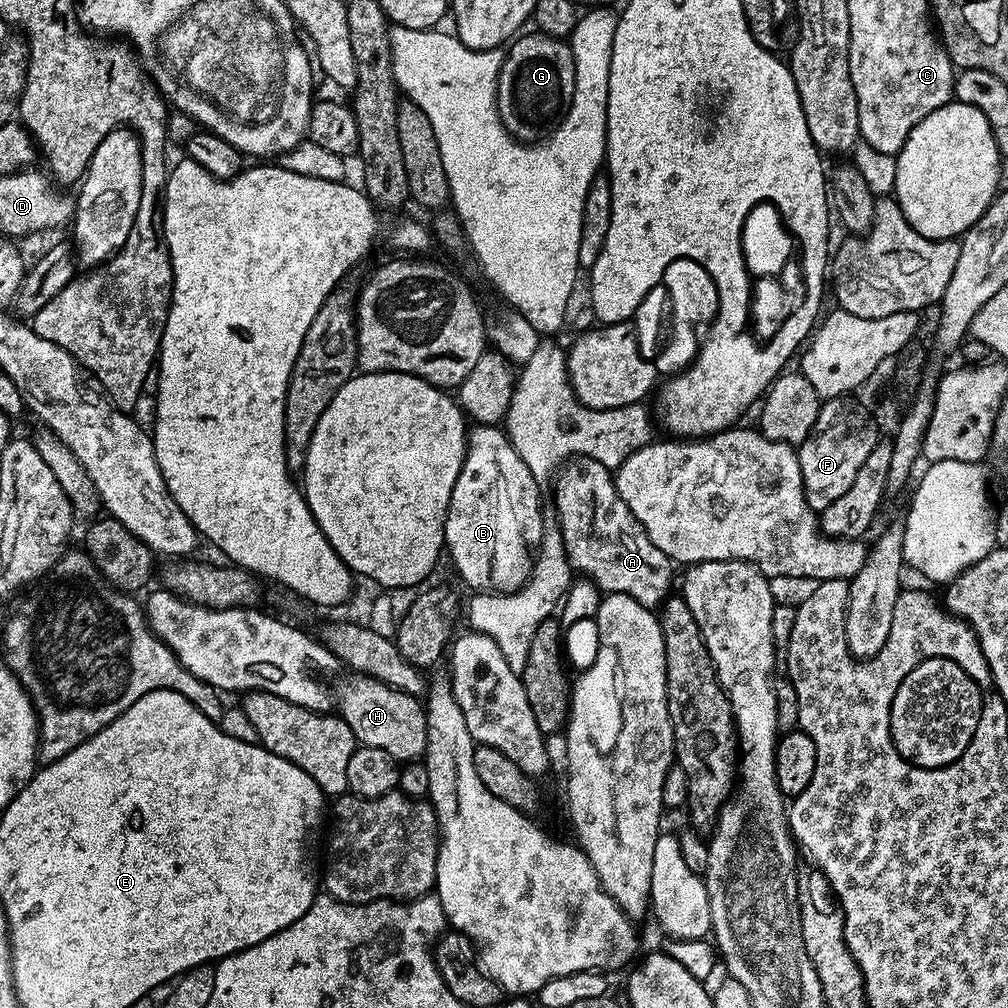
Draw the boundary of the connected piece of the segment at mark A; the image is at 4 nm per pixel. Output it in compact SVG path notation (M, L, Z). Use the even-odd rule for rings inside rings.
M577 456L555 473L555 484L556 489L552 492L552 500L556 503L557 521L555 520L555 523L564 533L566 554L573 573L591 580L601 593L626 594L642 606L653 610L659 609L665 597L673 591L673 561L669 560L666 554L662 554L662 550L658 550L658 546L654 546L654 542L650 542L650 538L644 527L638 522L638 518L634 518L634 514L630 514L630 506L626 506L626 502L622 502L616 489L613 473L609 468L602 466L602 462L598 462L594 458Z

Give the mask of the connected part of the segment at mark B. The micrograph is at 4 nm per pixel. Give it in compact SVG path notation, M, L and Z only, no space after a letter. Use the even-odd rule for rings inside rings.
M476 424L468 433L468 449L464 455L462 462L462 470L458 474L458 482L454 482L454 494L450 498L450 506L446 514L446 522L444 523L444 547L447 555L452 555L452 564L456 567L456 572L469 584L470 587L476 588L477 593L490 592L493 594L503 594L505 592L517 592L529 576L532 575L532 566L534 557L539 549L540 540L544 537L544 529L546 521L544 521L544 512L540 509L540 488L541 481L534 478L534 474L530 474L530 466L526 466L526 462L522 462L522 458L518 454L518 450L514 450L514 446L508 441L508 433L503 427L495 424Z

